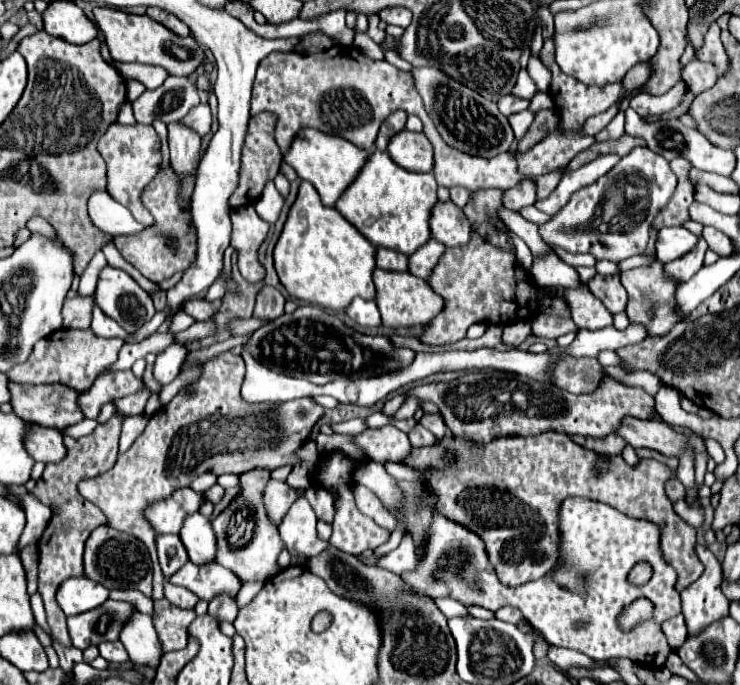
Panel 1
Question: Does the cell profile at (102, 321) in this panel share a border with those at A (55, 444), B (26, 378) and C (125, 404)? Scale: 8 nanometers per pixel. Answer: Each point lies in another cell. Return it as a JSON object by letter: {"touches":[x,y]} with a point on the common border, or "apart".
{"A":"apart","B":{"touches":[106,337]},"C":"apart"}

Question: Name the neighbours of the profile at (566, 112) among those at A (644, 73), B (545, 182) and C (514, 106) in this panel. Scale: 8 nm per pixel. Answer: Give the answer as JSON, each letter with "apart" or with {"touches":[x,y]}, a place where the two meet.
{"A":{"touches":[623,89]},"B":{"touches":[546,173]},"C":"apart"}

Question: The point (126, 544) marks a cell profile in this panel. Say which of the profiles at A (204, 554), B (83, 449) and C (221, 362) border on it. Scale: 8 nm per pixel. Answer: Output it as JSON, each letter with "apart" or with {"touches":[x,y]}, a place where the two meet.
{"A":"apart","B":{"touches":[84,546]},"C":{"touches":[142,544]}}

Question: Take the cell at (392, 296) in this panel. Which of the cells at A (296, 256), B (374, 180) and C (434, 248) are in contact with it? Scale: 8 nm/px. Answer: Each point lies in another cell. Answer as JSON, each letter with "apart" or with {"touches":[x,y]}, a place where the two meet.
{"A":{"touches":[374,283]},"B":"apart","C":{"touches":[417,276]}}

